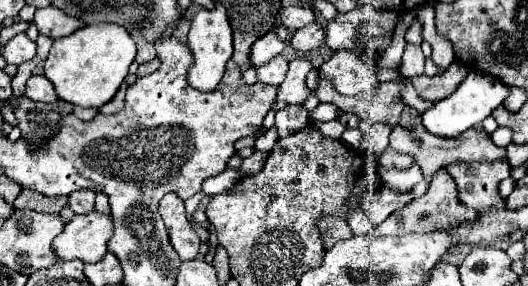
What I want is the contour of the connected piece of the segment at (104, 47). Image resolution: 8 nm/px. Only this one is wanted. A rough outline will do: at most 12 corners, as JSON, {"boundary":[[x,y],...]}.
{"boundary":[[123,26],[53,42],[45,76],[61,100],[101,108],[129,74]]}

